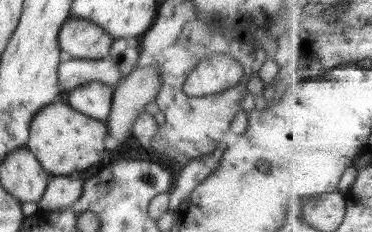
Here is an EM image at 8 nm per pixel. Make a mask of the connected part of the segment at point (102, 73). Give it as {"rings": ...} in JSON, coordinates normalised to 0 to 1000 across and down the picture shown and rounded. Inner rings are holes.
{"rings":[[[298,250],[261,259],[183,259],[156,284],[156,353],[167,418],[207,371],[237,353],[274,353],[312,375],[328,341],[325,306]]]}

